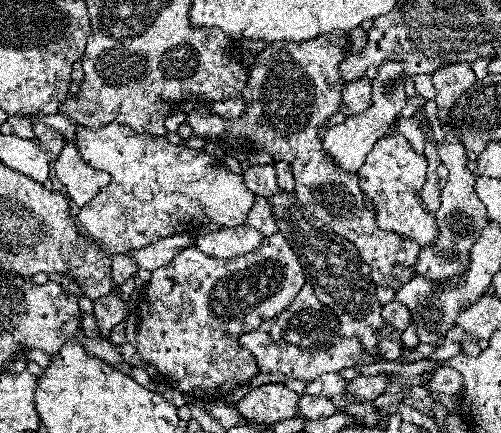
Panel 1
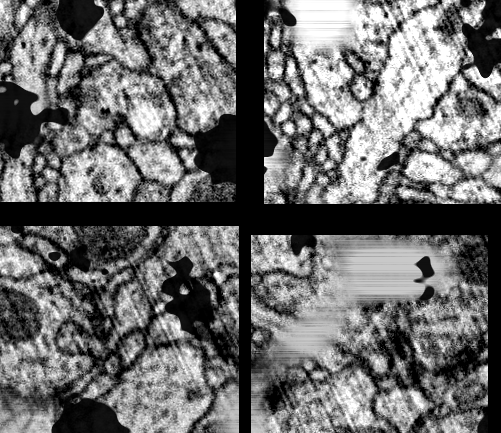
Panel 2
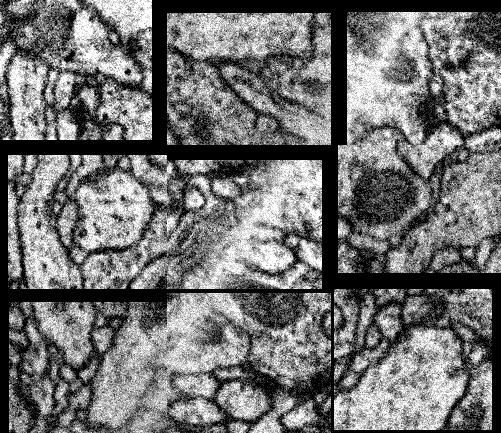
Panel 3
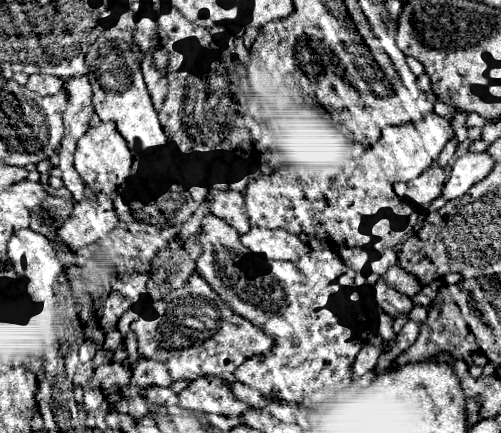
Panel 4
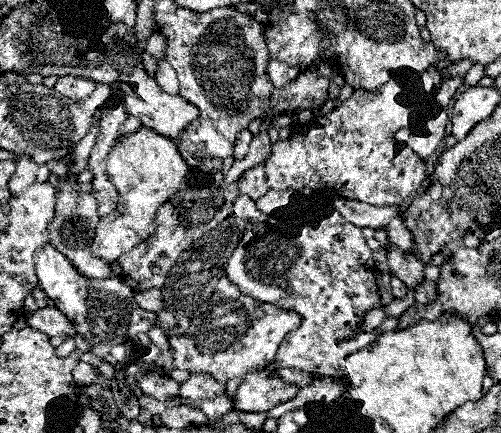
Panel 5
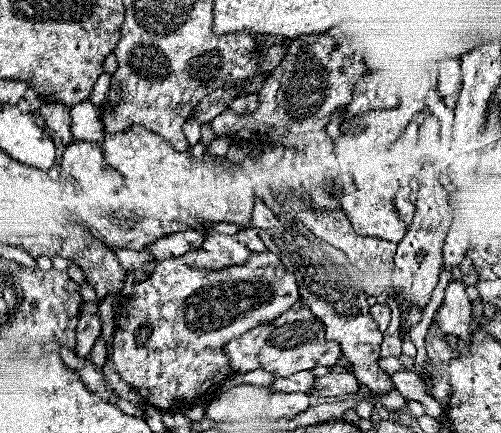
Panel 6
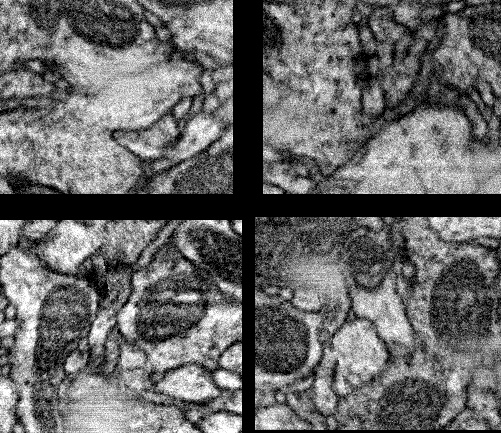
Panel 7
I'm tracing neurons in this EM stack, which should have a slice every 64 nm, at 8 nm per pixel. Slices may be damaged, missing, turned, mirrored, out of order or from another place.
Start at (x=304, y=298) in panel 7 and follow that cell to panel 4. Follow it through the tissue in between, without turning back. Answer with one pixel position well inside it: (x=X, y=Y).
(x=45, y=85)

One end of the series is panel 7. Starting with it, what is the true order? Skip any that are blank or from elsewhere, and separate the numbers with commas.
7, 4, 5, 1, 6, 3, 2

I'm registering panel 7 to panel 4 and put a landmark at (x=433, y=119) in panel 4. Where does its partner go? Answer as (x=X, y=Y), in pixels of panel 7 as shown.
(x=169, y=72)

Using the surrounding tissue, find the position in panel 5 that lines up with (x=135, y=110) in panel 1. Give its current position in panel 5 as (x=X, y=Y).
(x=372, y=66)

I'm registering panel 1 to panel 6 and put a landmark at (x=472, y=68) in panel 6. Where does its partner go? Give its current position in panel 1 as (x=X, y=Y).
(x=442, y=79)

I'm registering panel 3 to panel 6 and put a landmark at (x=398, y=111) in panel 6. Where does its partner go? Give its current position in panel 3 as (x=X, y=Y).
(x=101, y=117)

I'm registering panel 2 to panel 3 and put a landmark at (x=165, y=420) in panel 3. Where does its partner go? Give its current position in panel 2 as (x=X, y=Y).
(x=420, y=189)

